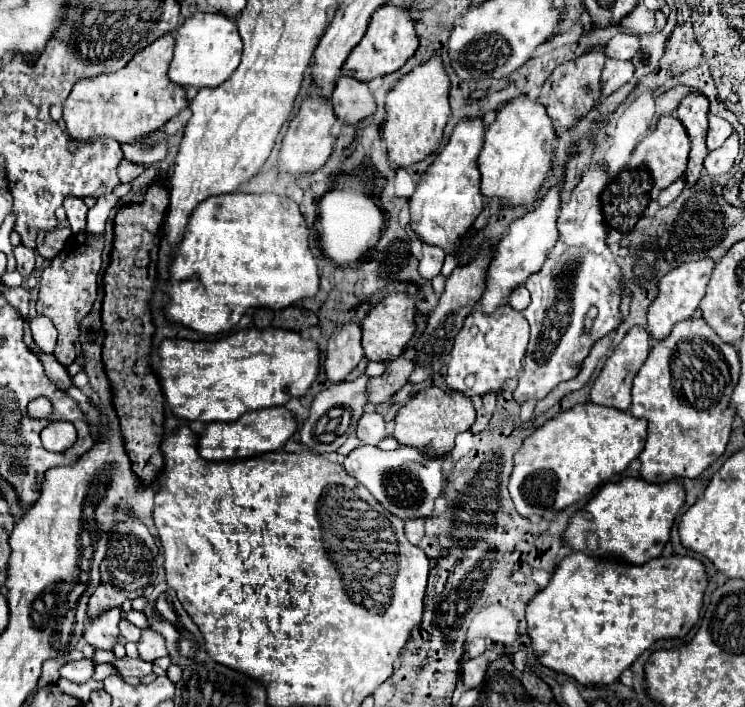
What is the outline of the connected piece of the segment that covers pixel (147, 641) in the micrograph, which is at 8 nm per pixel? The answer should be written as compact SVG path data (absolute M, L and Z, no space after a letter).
M145 628L141 632L141 640L137 642L137 648L139 648L139 656L147 662L153 662L155 658L161 658L161 656L169 656L165 638L151 628Z

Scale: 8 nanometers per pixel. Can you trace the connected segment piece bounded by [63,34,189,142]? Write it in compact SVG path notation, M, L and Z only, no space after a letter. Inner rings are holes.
M163 34L149 44L149 48L137 52L121 70L77 80L63 106L63 120L69 134L79 142L87 142L97 136L109 136L117 142L135 142L139 140L135 130L147 130L149 136L167 120L177 116L189 102L187 90L171 82L167 76L173 48L173 34Z

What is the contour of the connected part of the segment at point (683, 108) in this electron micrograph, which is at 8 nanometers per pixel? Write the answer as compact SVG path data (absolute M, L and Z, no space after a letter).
M701 92L687 94L679 106L677 106L677 118L687 128L687 134L691 138L691 154L689 154L689 168L685 172L687 186L695 184L703 166L705 156L709 154L705 146L705 134L707 134L707 110L709 100Z

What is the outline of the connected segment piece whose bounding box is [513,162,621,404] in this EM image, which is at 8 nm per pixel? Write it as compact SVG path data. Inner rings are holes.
M595 162L583 174L569 202L559 212L557 244L549 250L543 268L525 282L531 292L531 304L521 314L531 326L531 340L525 352L523 374L513 392L513 400L519 404L543 400L559 382L575 378L595 340L619 324L619 264L605 244L607 226L601 212L601 192L609 176L603 162Z

